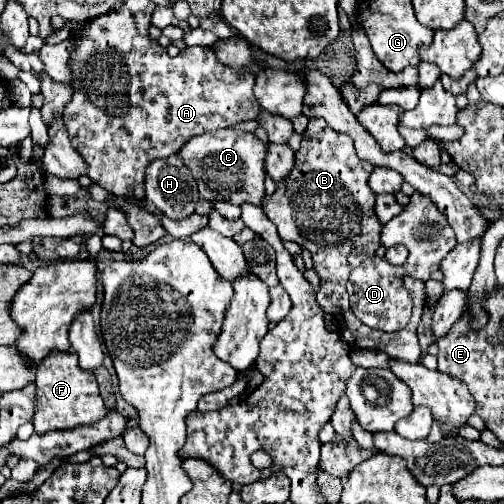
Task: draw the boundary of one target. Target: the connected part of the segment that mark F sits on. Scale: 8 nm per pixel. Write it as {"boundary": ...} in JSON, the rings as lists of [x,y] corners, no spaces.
{"boundary":[[[52,350],[36,368],[36,414],[34,414],[34,430],[36,434],[46,434],[50,430],[72,430],[82,424],[94,424],[94,420],[102,420],[106,416],[108,408],[104,406],[104,400],[98,390],[98,382],[94,374],[88,370],[82,370],[78,366],[78,356],[74,352],[60,352]]]}

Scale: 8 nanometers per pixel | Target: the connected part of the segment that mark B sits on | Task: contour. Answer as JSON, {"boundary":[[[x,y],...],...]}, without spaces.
{"boundary":[[[310,118],[302,146],[296,154],[294,172],[290,172],[290,178],[282,180],[282,186],[278,186],[278,192],[274,196],[266,196],[264,212],[276,224],[278,236],[282,236],[282,240],[292,240],[312,254],[316,266],[314,270],[320,276],[320,290],[316,294],[318,306],[340,322],[338,332],[346,344],[354,344],[360,350],[380,350],[396,360],[418,362],[420,346],[416,328],[426,304],[422,282],[404,276],[410,282],[408,286],[412,286],[410,292],[414,300],[414,312],[408,326],[394,334],[364,326],[350,312],[346,296],[346,282],[350,272],[366,258],[372,258],[380,248],[382,224],[374,214],[376,194],[370,192],[368,186],[368,176],[372,174],[372,170],[374,166],[370,162],[356,156],[350,136],[336,132],[322,118]]]}

